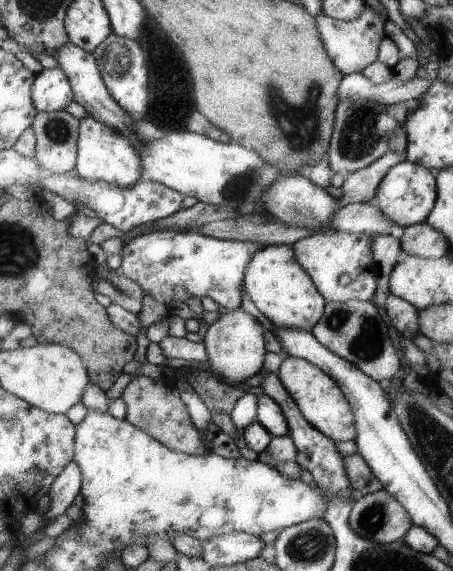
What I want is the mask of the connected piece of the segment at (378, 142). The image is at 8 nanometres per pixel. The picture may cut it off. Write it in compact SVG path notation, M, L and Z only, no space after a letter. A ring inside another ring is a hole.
M347 98L341 100L334 127L334 134L330 146L329 164L335 173L345 170L353 174L379 161L389 149L389 134L402 122L390 116L387 108L391 104L379 104L373 100L359 100Z

